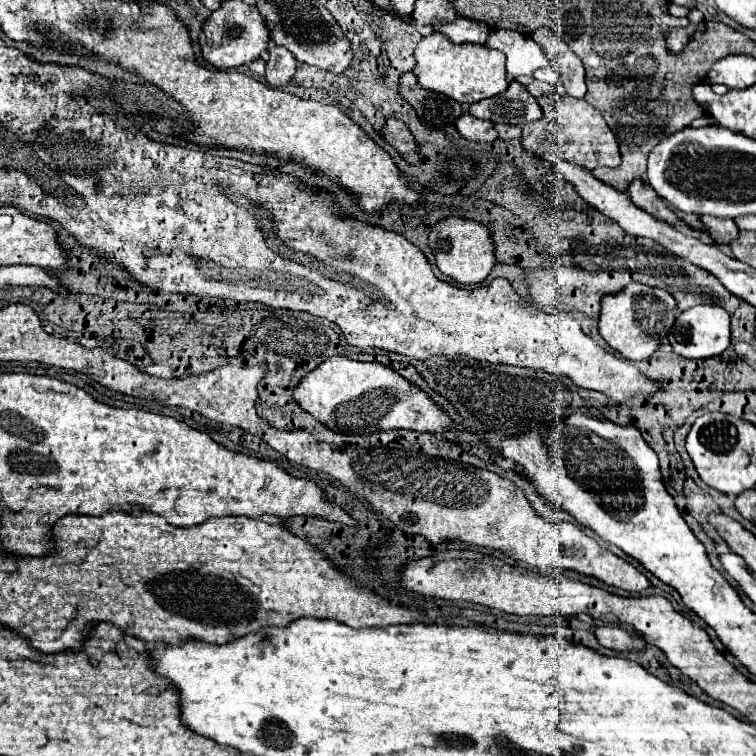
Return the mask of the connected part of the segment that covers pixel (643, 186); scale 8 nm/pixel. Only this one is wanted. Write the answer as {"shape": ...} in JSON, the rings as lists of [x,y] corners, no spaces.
{"shape":[[[634,179],[628,187],[628,193],[630,193],[630,199],[636,207],[642,207],[644,211],[648,211],[650,215],[654,215],[656,219],[662,219],[670,225],[678,225],[680,219],[676,217],[676,213],[668,207],[666,201],[662,201],[654,189],[650,189],[648,183],[644,183],[642,179]]]}

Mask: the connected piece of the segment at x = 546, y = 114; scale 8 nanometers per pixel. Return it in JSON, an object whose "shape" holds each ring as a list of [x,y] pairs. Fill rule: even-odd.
{"shape":[[[534,81],[526,87],[542,107],[542,119],[526,123],[522,127],[522,147],[536,157],[550,161],[552,165],[558,161],[578,163],[580,167],[586,167],[588,171],[604,165],[604,167],[618,167],[620,165],[620,151],[618,143],[614,139],[612,129],[604,121],[604,117],[586,101],[586,99],[574,99],[566,93],[558,93],[556,87]]]}

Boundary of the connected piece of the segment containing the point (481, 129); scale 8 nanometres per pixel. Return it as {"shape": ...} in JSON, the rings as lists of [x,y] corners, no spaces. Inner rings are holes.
{"shape":[[[464,113],[462,117],[456,119],[456,129],[468,141],[484,141],[486,143],[486,141],[496,141],[498,139],[498,131],[494,129],[492,121],[476,119],[470,113]]]}

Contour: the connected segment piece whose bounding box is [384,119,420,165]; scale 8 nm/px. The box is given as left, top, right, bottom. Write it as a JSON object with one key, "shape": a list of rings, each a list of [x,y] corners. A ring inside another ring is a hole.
{"shape":[[[388,119],[384,125],[384,139],[410,163],[420,165],[418,145],[414,141],[414,135],[408,131],[408,127],[398,119]]]}

